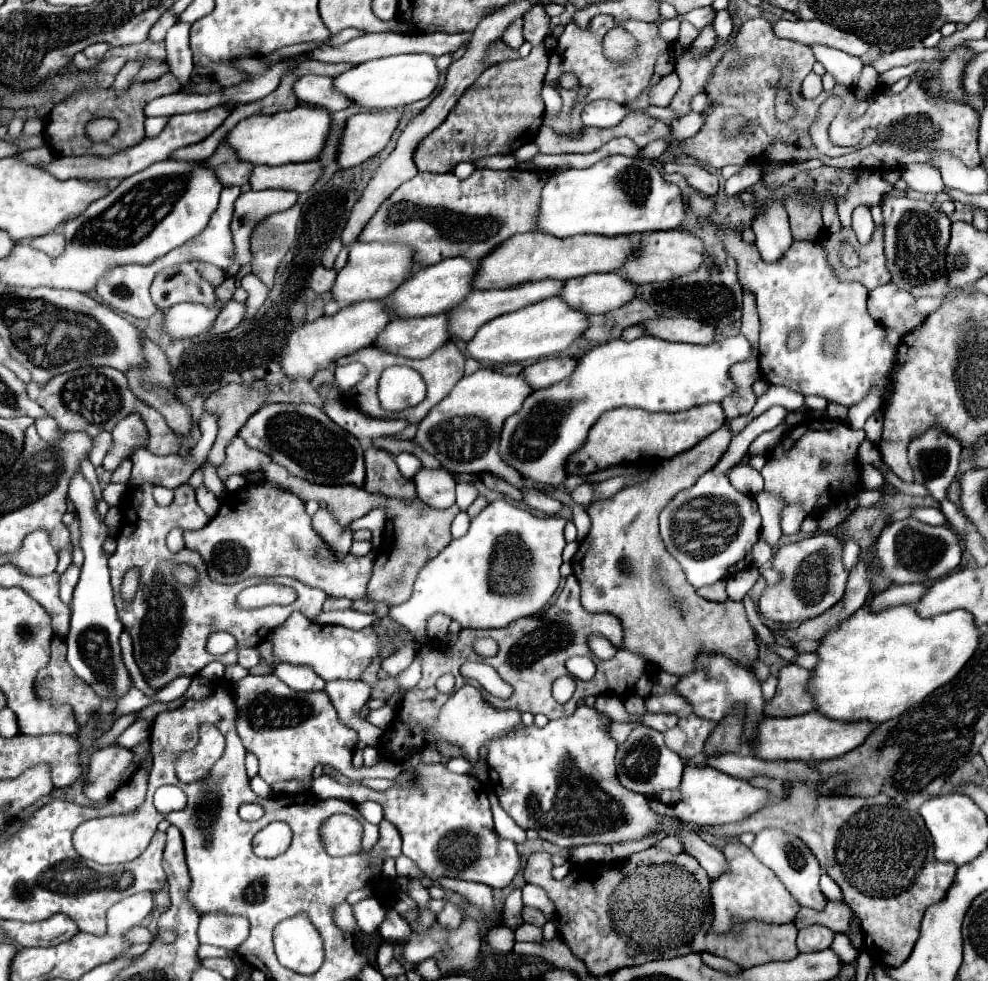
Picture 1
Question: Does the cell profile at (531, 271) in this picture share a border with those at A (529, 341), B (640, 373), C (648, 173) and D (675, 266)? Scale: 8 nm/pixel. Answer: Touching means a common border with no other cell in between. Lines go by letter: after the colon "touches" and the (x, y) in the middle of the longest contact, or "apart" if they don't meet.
A: apart
B: apart
C: touches (587, 233)
D: touches (632, 255)

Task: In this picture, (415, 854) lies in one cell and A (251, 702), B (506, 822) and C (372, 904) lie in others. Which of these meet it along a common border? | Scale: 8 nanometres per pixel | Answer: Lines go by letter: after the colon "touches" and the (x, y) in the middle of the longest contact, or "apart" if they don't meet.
A: touches (401, 770)
B: touches (496, 831)
C: apart

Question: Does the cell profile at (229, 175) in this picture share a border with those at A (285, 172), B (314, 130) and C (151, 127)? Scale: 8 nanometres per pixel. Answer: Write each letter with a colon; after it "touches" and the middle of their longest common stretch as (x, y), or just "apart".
A: touches (250, 175)
B: touches (237, 154)
C: apart

